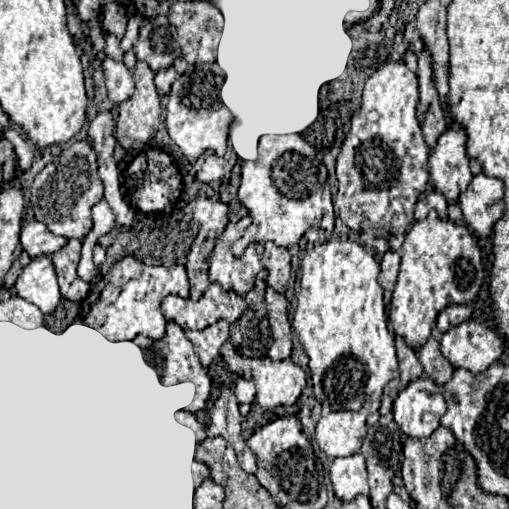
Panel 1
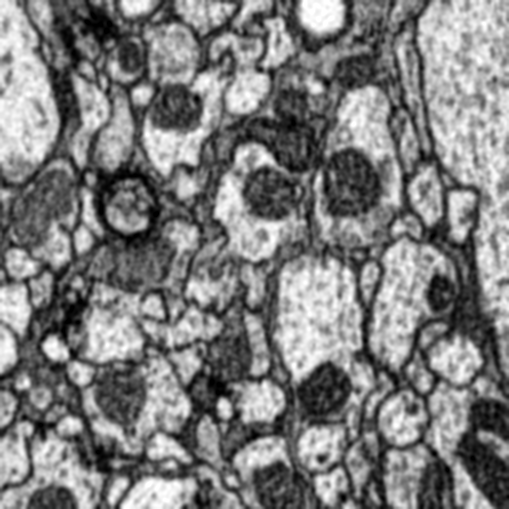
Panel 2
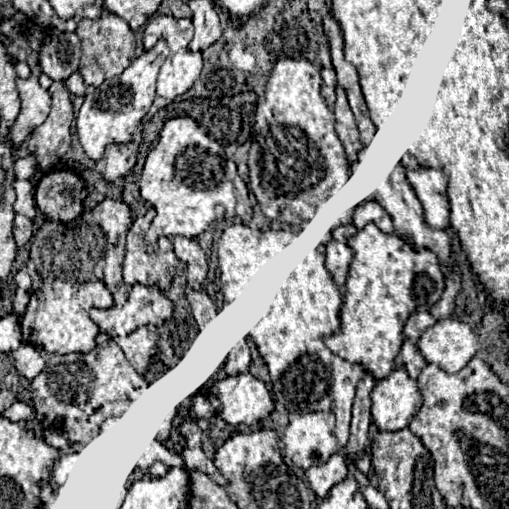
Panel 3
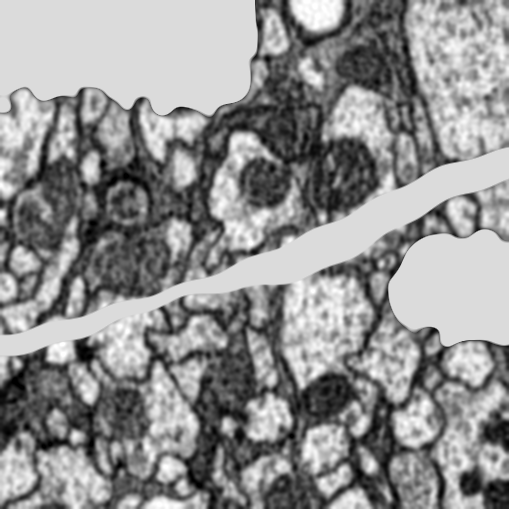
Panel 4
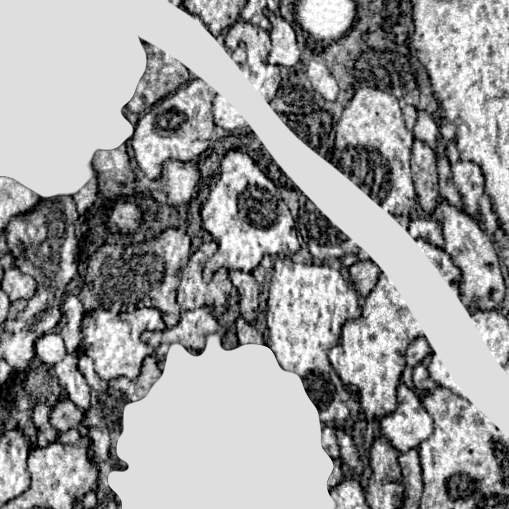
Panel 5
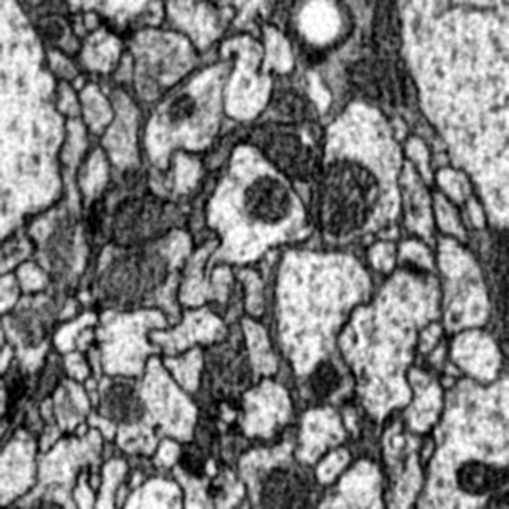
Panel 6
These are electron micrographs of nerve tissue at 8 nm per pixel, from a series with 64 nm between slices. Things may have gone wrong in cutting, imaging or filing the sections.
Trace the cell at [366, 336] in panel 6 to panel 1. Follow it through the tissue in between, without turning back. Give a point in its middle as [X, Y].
[442, 266]

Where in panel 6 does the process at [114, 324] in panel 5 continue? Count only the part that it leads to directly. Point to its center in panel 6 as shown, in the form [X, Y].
[125, 346]

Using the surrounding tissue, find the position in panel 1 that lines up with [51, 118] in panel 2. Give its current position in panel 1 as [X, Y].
[77, 97]

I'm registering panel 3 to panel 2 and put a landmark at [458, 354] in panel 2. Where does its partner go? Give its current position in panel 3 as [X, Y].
[447, 343]

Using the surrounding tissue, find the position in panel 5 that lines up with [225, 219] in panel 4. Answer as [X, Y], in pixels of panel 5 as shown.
[223, 233]

